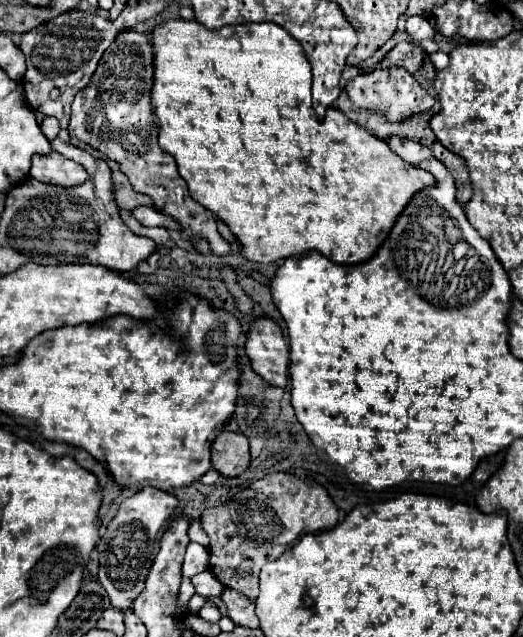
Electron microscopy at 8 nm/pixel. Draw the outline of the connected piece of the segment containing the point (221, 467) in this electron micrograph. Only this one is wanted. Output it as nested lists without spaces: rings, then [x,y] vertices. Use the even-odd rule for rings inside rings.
[[[223,431],[211,445],[211,461],[213,467],[225,477],[241,475],[251,463],[247,435]]]

